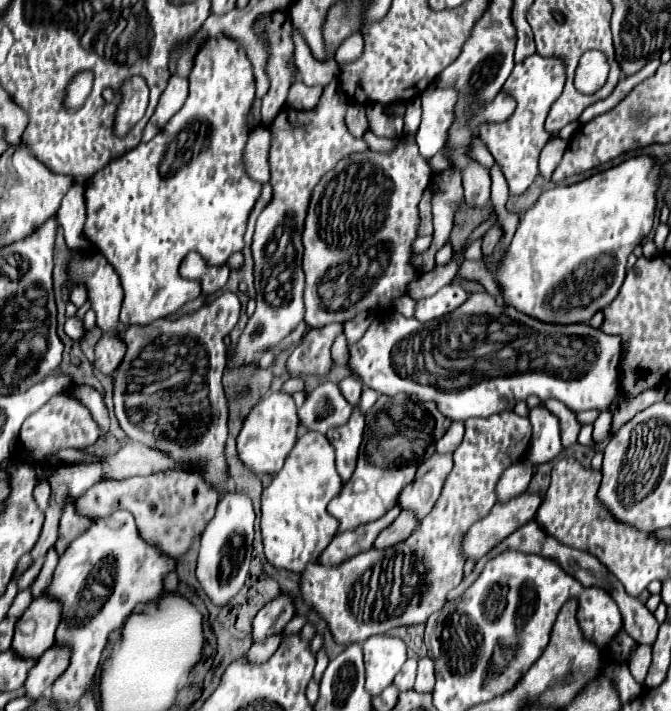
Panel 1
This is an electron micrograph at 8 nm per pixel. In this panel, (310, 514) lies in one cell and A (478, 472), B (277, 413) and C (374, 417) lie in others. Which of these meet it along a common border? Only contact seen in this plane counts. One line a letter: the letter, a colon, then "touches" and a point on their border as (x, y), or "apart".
A: touches (306, 565)
B: touches (286, 457)
C: touches (330, 513)

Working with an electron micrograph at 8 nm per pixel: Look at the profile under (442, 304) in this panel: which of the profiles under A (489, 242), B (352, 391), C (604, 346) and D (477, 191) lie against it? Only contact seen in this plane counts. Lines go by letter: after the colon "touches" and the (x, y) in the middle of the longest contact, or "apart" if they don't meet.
A: apart
B: apart
C: touches (443, 314)
D: apart

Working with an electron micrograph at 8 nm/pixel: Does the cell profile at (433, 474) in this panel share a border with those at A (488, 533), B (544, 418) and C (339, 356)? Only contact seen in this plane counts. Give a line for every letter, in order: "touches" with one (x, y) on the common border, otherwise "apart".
A: apart
B: apart
C: apart

